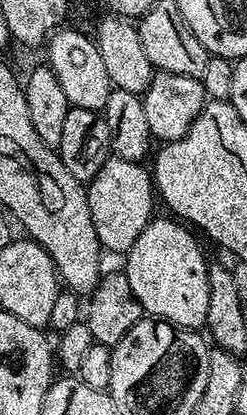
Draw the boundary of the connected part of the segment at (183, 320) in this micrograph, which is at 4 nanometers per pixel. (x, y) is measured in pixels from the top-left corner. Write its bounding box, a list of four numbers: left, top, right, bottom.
[124,218,208,329]

